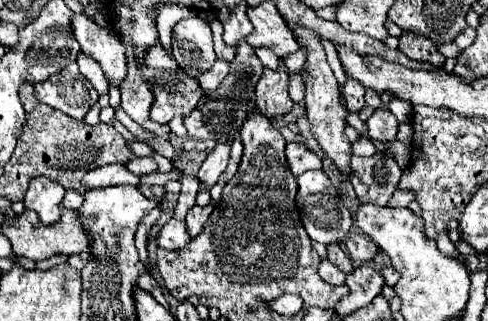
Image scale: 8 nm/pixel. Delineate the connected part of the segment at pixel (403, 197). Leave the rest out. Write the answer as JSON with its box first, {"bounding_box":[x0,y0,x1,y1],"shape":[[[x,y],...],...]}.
{"bounding_box":[389,190,415,206],"shape":[[[397,190],[395,194],[393,194],[393,198],[389,200],[389,206],[409,206],[409,202],[413,202],[415,200],[415,192],[411,190]]]}

